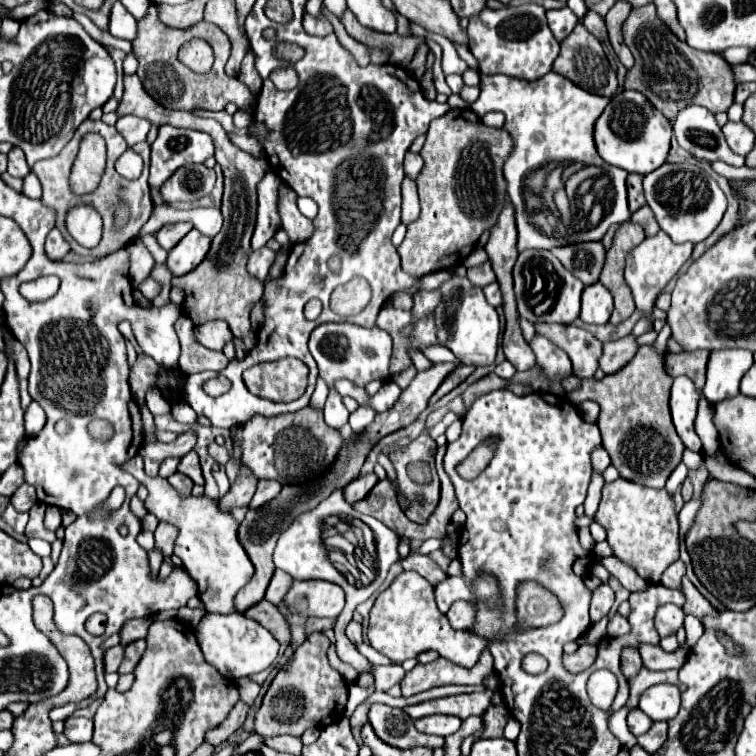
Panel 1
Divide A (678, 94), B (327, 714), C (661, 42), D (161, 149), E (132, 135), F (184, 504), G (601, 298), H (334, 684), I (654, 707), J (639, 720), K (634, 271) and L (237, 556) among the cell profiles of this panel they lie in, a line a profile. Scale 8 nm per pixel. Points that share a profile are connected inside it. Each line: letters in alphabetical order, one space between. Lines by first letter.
A C
B H
D
E
F L
G
I
J
K

